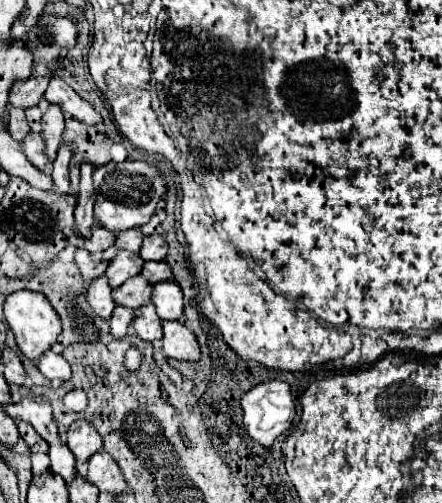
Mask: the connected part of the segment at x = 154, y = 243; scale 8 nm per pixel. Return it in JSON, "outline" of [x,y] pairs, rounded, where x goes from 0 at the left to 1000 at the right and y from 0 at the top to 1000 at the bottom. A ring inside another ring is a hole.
{"outline":[[[367,467],[326,471],[321,495],[317,495],[317,511],[326,519],[371,519],[376,503],[380,503],[380,487],[376,487],[376,479],[371,479]]]}

